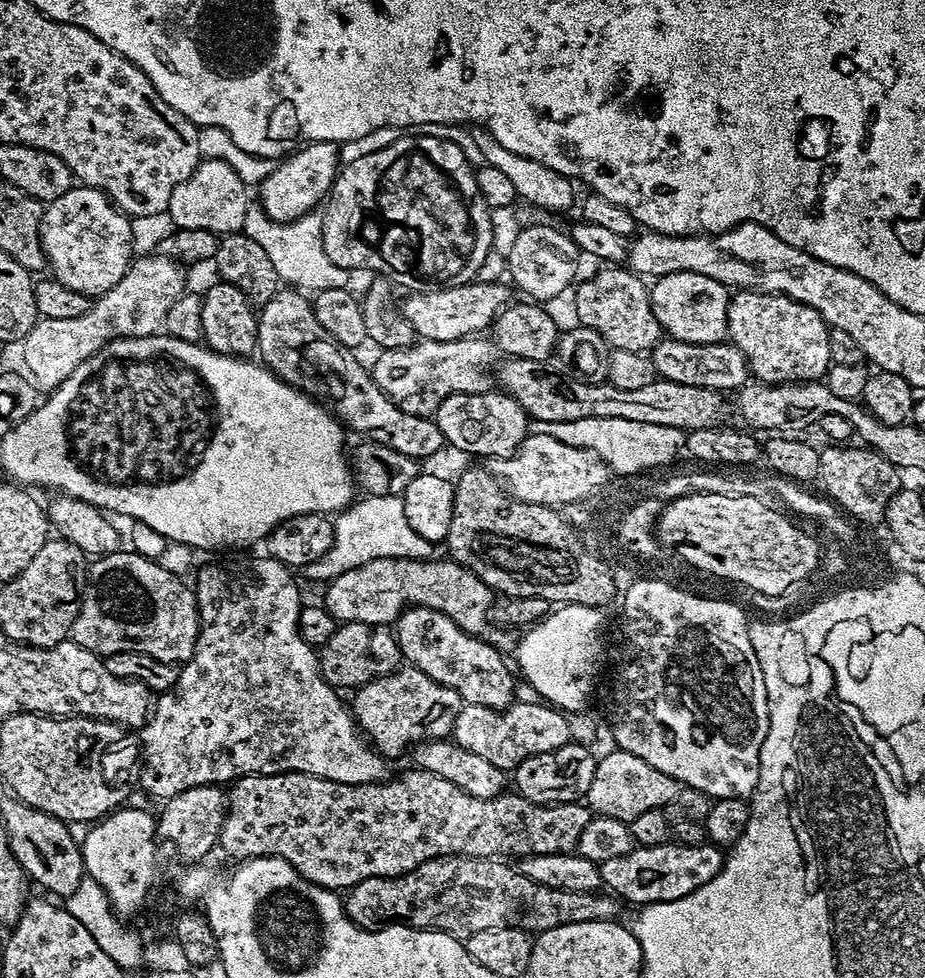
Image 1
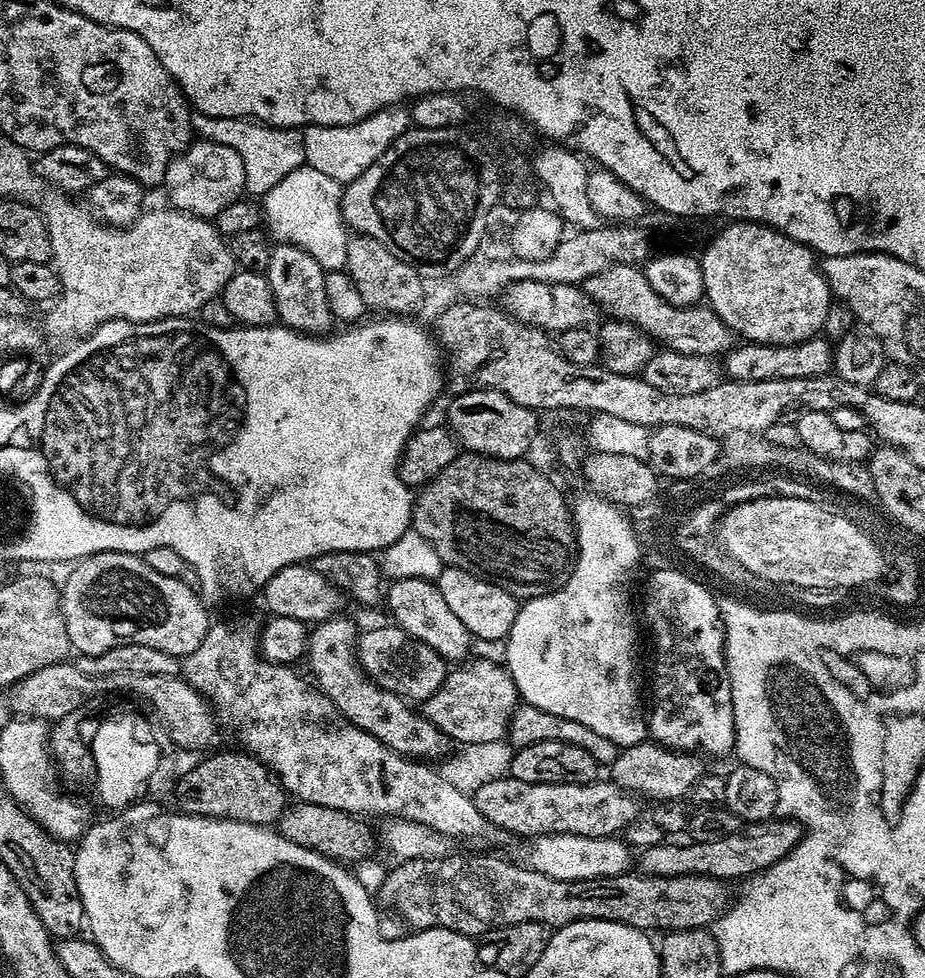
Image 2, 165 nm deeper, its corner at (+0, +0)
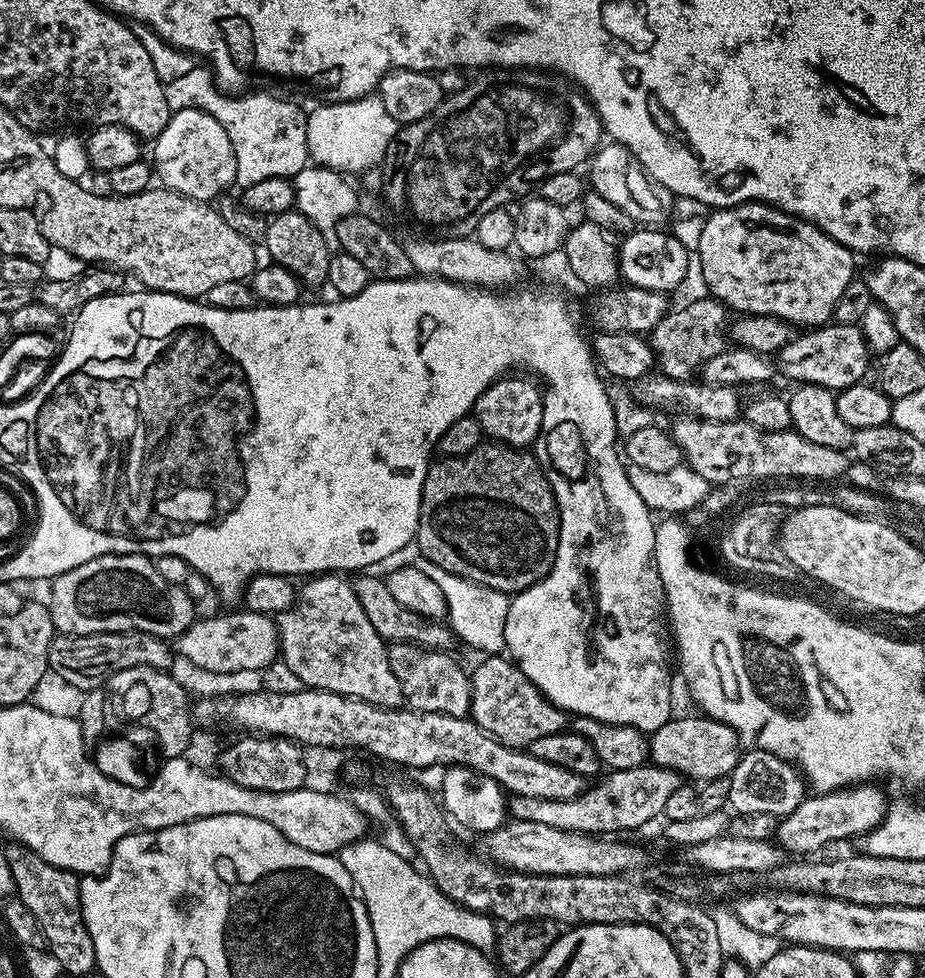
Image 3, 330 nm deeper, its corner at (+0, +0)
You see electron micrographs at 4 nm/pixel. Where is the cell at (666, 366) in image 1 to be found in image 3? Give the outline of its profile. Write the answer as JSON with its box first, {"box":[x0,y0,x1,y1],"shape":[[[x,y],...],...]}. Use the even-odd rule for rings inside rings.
{"box":[778,322,870,393],"shape":[[[829,322],[818,328],[804,330],[793,335],[792,340],[786,342],[786,346],[782,346],[782,350],[778,353],[778,372],[781,377],[784,375],[786,379],[793,380],[791,382],[793,385],[813,384],[837,393],[841,392],[843,388],[861,383],[867,377],[864,375],[868,372],[868,359],[870,359],[868,343],[859,327],[842,326],[835,322]]]}

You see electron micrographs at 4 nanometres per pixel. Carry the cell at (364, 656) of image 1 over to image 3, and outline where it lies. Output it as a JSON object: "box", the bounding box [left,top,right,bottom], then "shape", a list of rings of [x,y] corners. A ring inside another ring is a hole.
{"box":[388,644,472,716],"shape":[[[388,644],[390,670],[402,685],[407,707],[417,712],[468,716],[472,711],[472,682],[469,673],[448,652],[435,652],[417,644]]]}

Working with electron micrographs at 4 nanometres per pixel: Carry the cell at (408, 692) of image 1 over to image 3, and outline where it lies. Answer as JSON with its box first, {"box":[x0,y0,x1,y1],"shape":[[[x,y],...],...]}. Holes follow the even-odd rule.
{"box":[470,654,566,749],"shape":[[[488,654],[476,669],[471,669],[472,711],[470,718],[483,732],[488,732],[498,742],[511,748],[531,749],[538,738],[546,734],[563,732],[566,714],[541,694],[538,686],[522,674],[520,665],[504,654]]]}

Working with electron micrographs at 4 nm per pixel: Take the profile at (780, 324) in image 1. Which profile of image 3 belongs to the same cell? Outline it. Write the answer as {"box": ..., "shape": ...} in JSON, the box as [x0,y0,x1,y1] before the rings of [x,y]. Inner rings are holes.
{"box":[696,202,857,330],"shape":[[[749,202],[733,208],[717,208],[704,221],[702,242],[696,252],[700,256],[700,276],[709,288],[711,299],[720,301],[736,314],[770,314],[782,318],[800,330],[811,330],[827,324],[834,314],[834,302],[854,278],[857,257],[846,246],[834,242],[816,224],[792,216],[770,204]]]}

